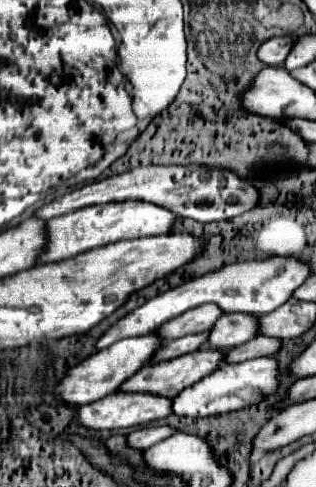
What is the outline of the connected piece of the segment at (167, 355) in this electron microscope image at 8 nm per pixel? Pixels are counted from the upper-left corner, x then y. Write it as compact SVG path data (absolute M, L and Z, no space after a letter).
M210 331L206 333L200 333L200 335L186 335L182 339L174 339L170 343L166 343L162 347L162 351L158 351L154 355L152 361L166 361L166 359L174 359L174 357L180 357L180 355L186 355L186 353L192 353L192 351L198 351L206 345L206 335L210 335Z

